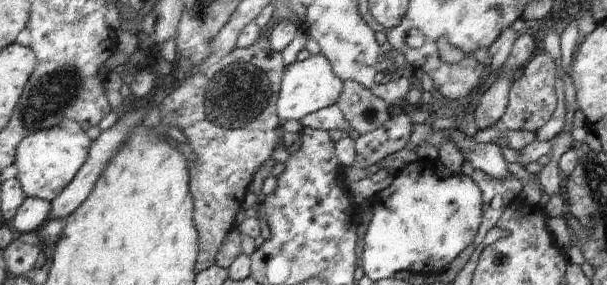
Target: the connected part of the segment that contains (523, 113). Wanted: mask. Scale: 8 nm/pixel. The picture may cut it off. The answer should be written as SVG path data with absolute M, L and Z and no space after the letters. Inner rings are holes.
M538 53L519 70L519 74L510 85L507 105L504 114L500 117L501 129L535 133L550 119L556 106L554 89L556 65L553 60L548 54Z

